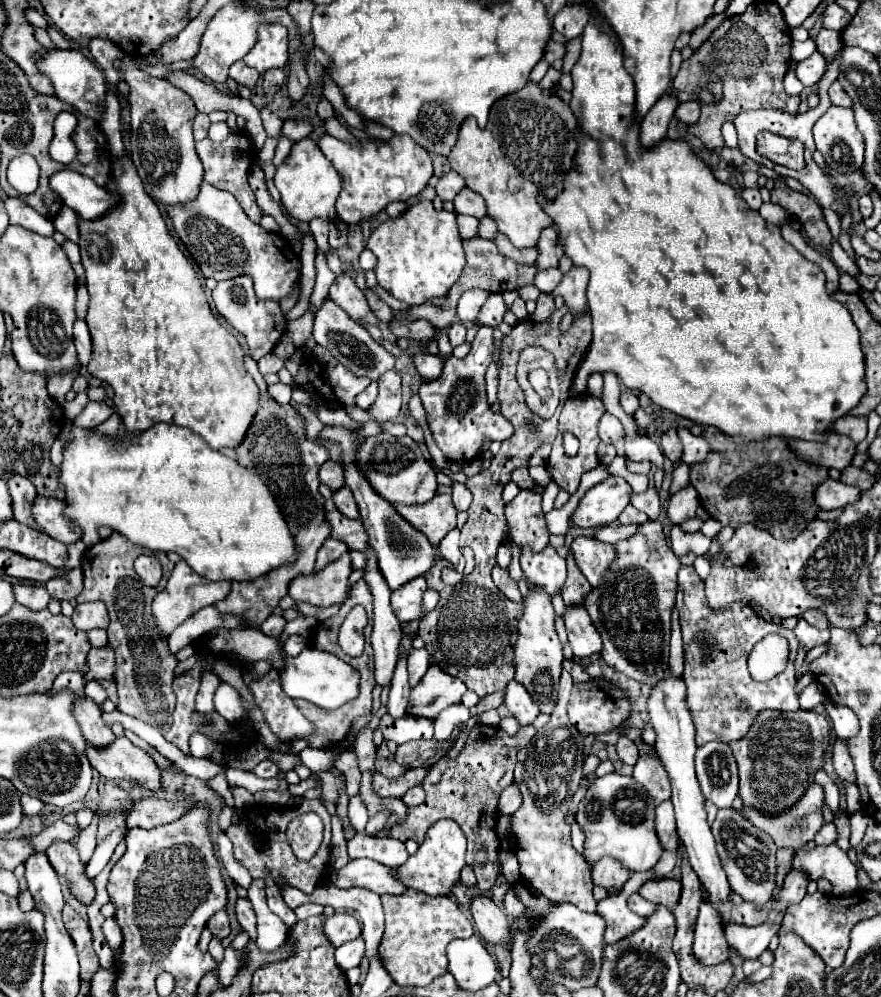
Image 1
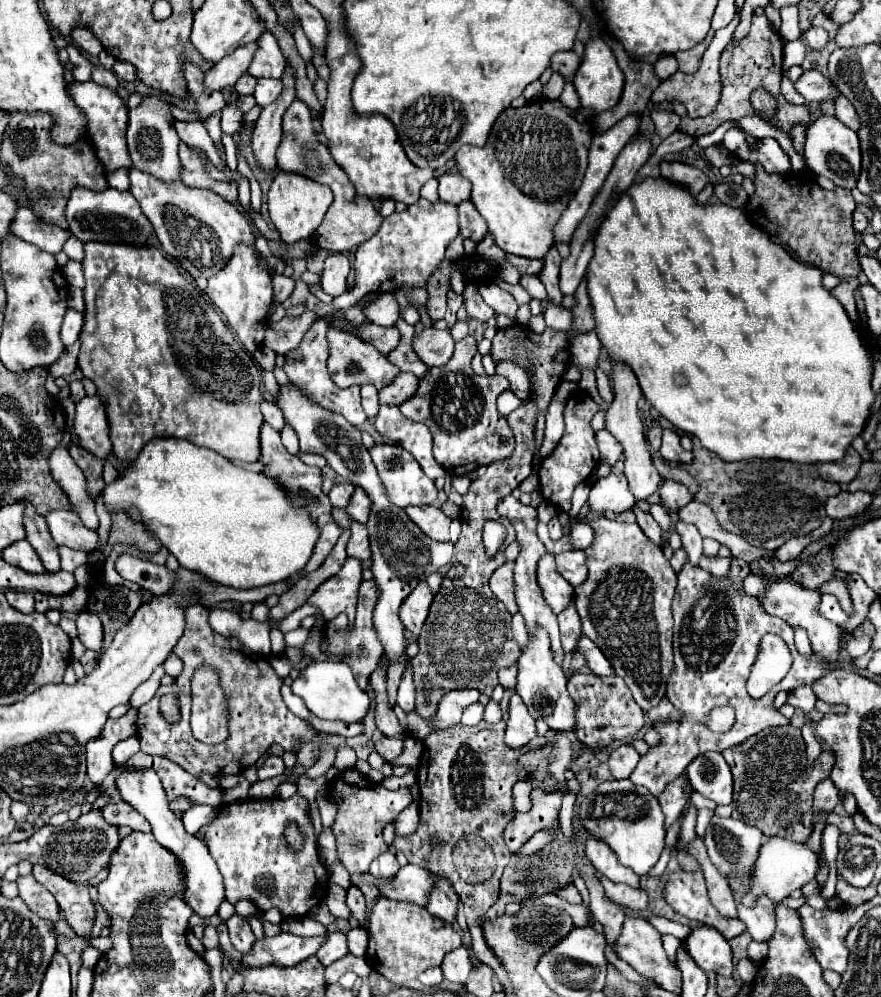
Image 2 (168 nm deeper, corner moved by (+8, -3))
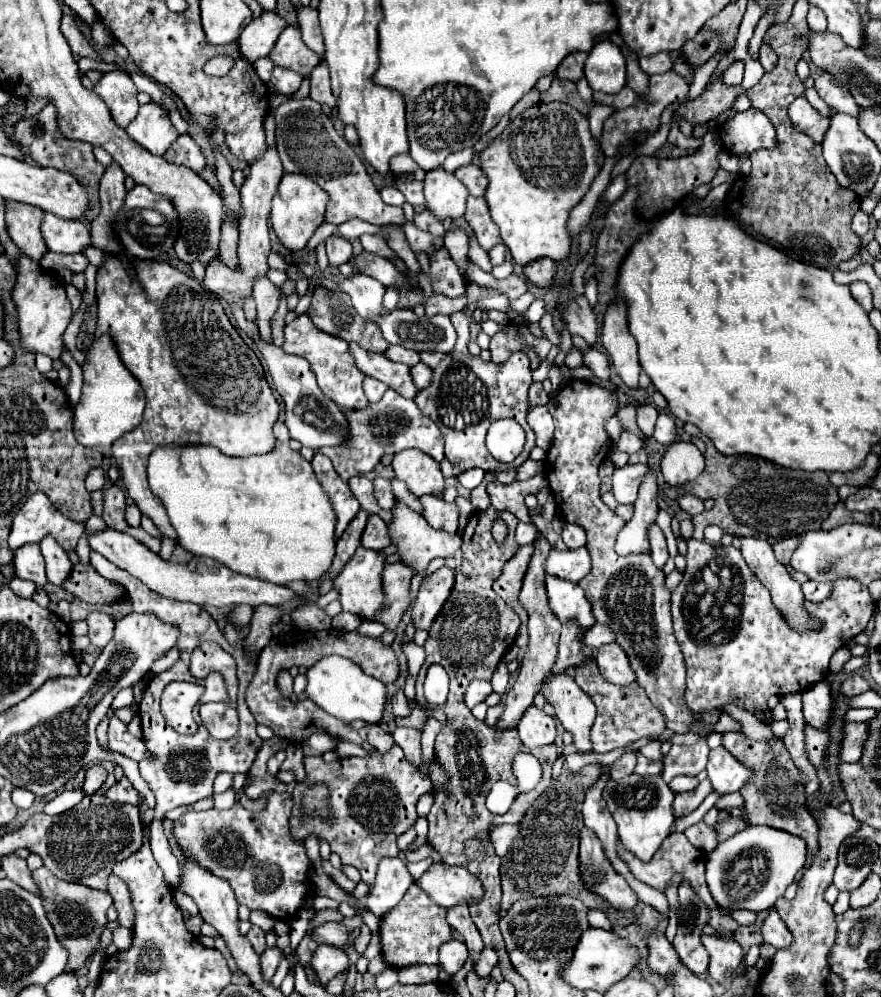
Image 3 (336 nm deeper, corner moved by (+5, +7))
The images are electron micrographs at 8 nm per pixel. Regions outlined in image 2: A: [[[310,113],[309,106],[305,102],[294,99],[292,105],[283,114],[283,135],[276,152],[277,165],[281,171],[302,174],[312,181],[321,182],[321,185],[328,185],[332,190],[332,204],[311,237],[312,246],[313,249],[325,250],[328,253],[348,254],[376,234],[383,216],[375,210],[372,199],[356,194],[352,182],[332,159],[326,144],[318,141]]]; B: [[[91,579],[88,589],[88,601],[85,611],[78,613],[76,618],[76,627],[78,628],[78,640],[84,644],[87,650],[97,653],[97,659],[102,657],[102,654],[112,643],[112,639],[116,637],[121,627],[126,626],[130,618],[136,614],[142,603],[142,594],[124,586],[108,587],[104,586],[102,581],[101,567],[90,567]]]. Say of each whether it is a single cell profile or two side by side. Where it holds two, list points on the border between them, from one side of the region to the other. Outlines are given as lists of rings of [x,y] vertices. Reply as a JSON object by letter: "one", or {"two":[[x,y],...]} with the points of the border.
{"A":"one","B":{"two":[[85,611],[91,611],[100,620],[102,626],[102,645],[97,653]]}}

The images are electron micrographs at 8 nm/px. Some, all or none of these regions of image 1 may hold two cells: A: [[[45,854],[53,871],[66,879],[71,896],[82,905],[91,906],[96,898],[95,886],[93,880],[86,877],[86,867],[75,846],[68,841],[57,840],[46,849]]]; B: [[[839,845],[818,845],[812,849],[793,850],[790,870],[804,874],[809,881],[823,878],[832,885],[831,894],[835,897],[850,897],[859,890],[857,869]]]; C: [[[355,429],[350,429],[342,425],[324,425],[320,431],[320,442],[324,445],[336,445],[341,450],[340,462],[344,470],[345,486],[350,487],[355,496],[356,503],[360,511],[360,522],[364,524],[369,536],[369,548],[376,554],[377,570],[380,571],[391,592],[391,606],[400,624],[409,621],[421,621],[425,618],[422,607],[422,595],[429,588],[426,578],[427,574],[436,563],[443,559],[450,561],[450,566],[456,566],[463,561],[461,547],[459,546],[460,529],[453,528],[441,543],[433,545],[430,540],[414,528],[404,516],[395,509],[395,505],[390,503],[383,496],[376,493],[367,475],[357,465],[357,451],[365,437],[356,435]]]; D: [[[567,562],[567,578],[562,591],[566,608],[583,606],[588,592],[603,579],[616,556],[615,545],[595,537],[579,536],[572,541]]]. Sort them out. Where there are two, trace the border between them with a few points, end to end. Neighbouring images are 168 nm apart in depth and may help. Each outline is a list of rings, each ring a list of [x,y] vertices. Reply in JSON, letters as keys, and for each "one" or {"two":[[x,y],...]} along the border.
{"A":"one","B":"one","C":{"two":[[422,576],[420,575],[406,582],[391,592]]},"D":{"two":[[570,553],[577,568],[592,587]]}}

